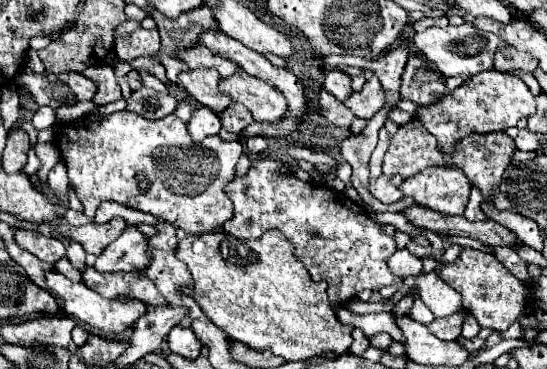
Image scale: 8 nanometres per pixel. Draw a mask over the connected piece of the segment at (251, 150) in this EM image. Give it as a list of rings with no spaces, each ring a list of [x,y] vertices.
[[[247,137],[245,139],[245,153],[255,157],[257,153],[267,149],[267,139],[265,137]]]

